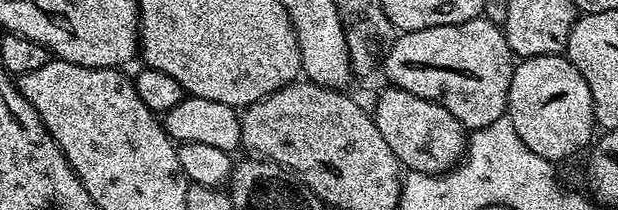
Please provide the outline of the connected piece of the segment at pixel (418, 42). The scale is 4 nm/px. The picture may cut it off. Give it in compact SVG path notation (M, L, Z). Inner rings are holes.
M484 18L468 20L462 24L444 24L414 32L401 32L383 61L383 73L392 87L402 88L419 98L443 106L469 130L491 126L495 118L506 115L514 67L515 57L507 46L504 31Z

